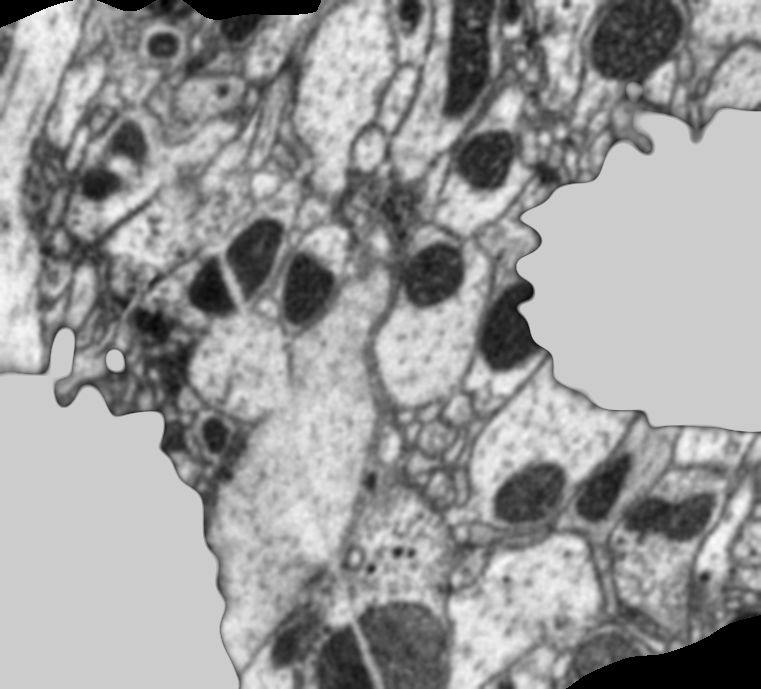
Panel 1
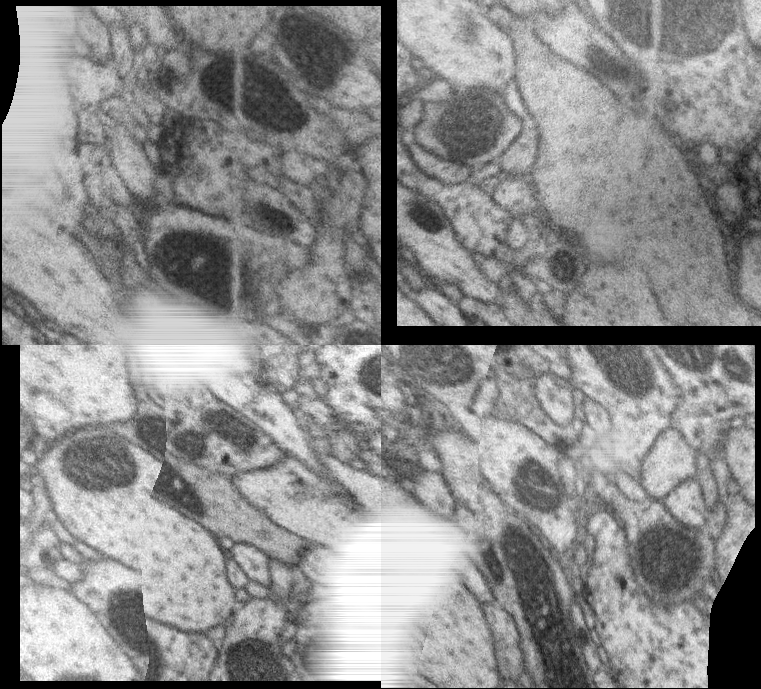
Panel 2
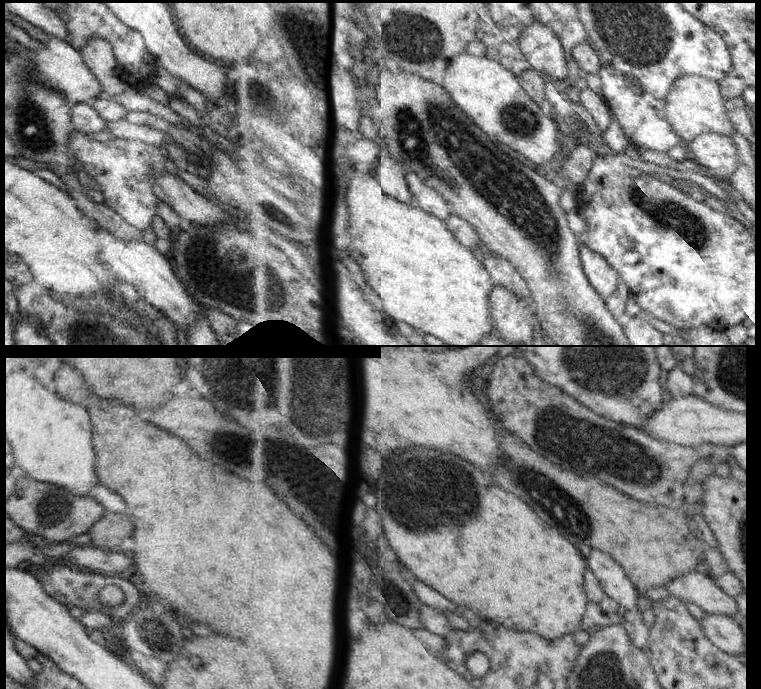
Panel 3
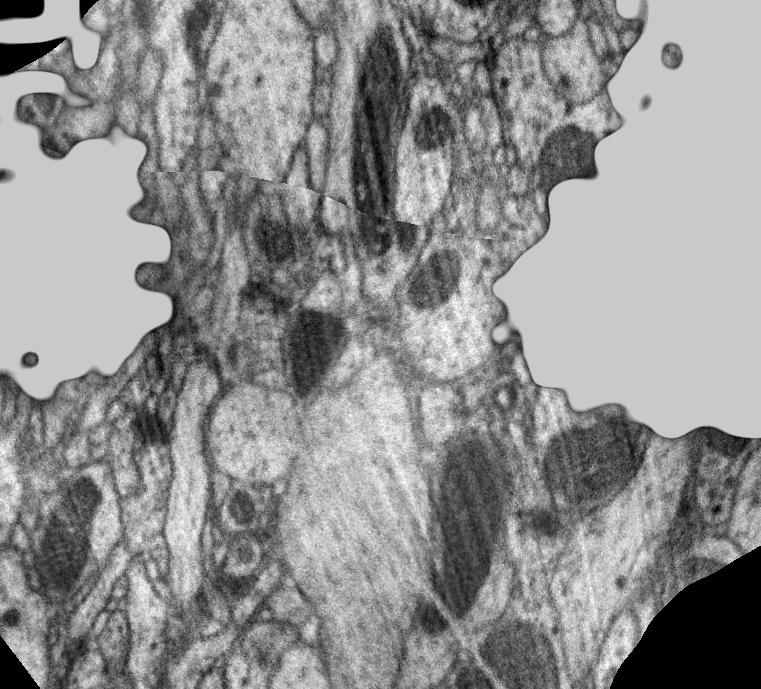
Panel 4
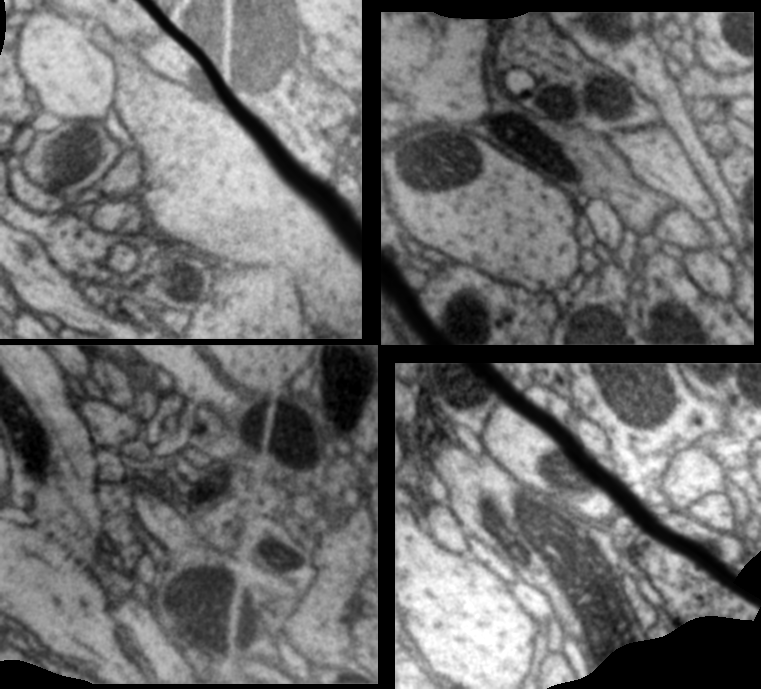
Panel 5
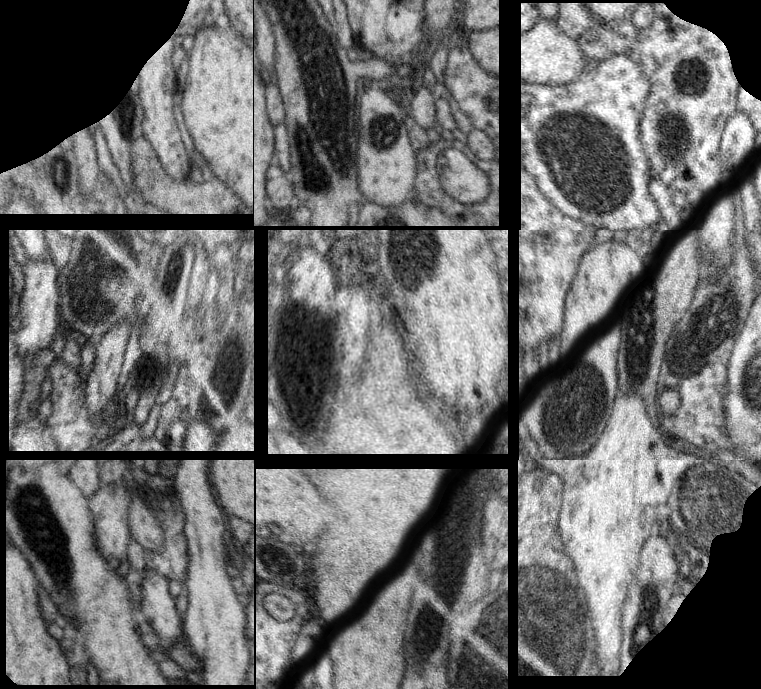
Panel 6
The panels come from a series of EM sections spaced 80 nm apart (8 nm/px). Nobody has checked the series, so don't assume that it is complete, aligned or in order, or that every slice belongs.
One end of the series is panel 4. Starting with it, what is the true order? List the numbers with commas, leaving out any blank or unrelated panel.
4, 3, 6, 5, 2, 1

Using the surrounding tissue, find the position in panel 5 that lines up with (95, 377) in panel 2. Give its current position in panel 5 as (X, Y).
(445, 76)

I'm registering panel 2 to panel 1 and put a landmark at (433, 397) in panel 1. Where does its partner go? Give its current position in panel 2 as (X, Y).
(41, 586)

